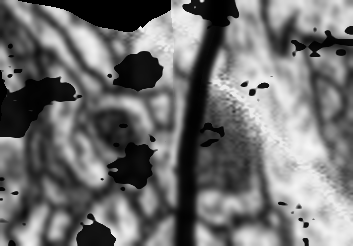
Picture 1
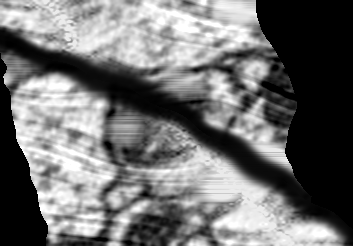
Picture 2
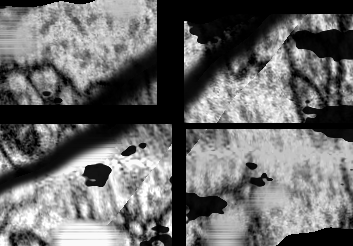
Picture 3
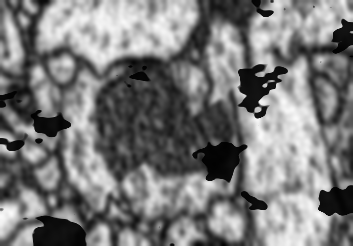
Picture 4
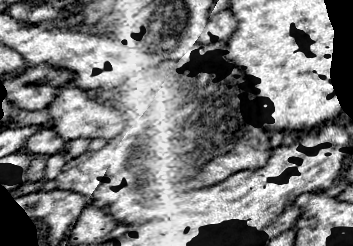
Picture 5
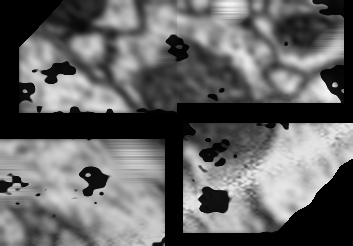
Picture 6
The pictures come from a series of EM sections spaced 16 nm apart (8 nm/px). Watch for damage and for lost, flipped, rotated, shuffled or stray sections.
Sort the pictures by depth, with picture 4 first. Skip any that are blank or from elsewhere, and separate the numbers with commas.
4, 3, 1, 6, 2, 5

